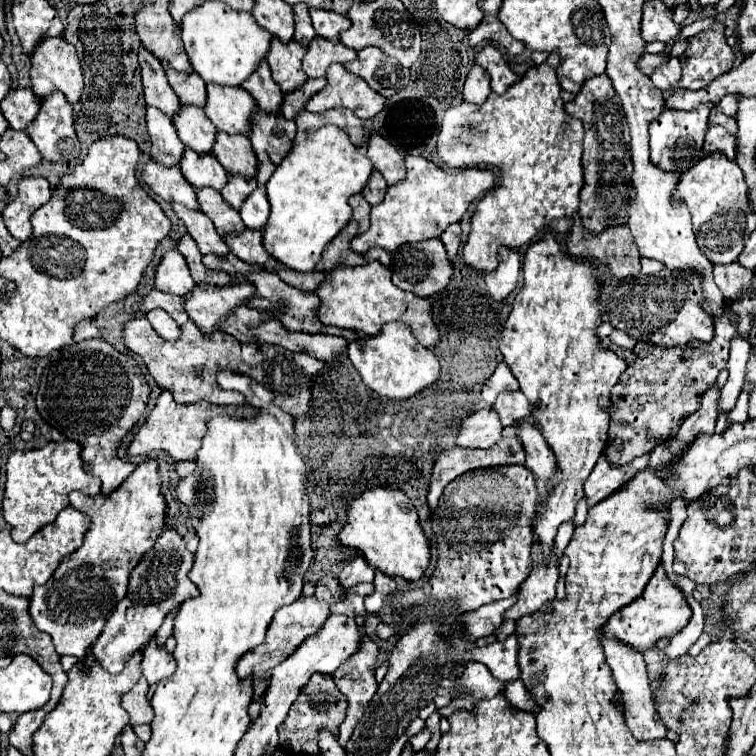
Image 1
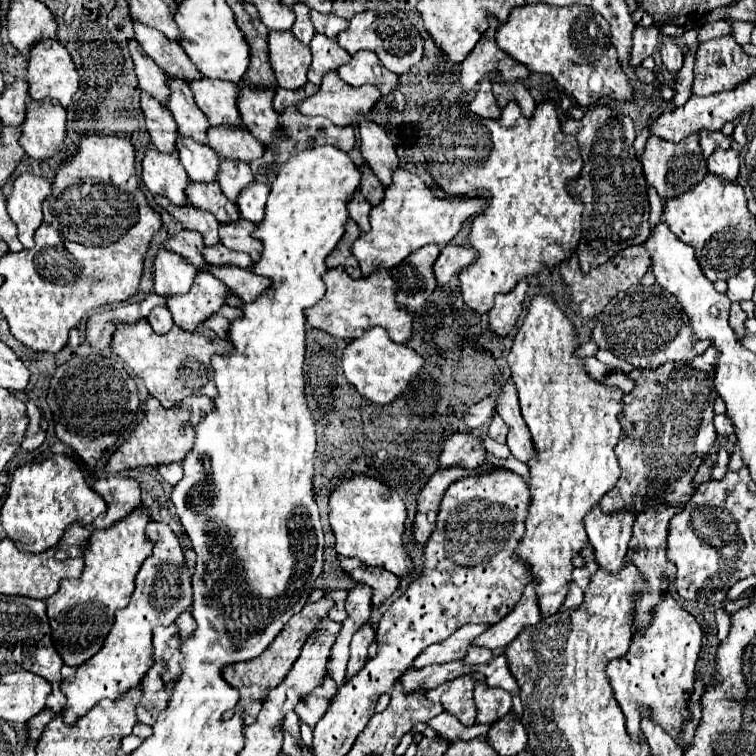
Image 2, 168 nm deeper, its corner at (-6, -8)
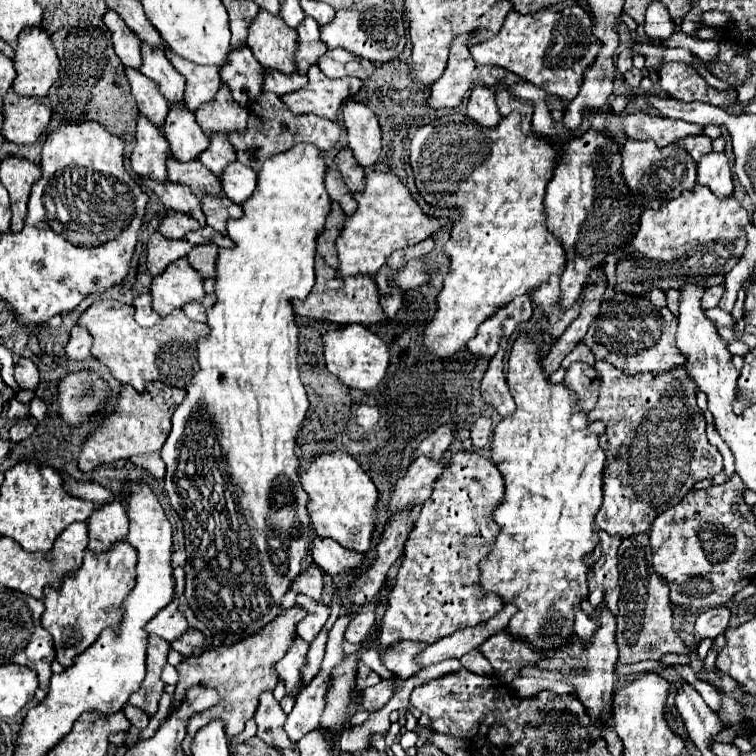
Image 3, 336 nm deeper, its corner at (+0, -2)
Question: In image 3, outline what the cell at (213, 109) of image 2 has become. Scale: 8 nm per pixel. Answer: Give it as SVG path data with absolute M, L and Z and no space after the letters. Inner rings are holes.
M165 50L167 58L171 64L181 72L187 80L187 90L185 90L185 100L187 108L191 112L197 112L203 104L211 102L215 94L221 88L221 78L219 78L219 68L217 66L199 66L193 62L187 62L185 58L173 54L173 50Z

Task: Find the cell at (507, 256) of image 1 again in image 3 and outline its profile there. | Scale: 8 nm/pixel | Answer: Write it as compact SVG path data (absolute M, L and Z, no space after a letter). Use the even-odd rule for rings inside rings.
M523 294L517 300L501 306L491 318L487 318L479 326L477 336L467 342L467 348L473 354L493 356L499 350L501 340L509 338L517 330L519 322L529 320L531 314L533 314L533 308L531 308L529 294Z

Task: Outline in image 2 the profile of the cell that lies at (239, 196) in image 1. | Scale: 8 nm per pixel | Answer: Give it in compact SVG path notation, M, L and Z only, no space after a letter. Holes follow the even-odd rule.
M223 160L219 164L219 186L223 190L223 194L235 202L239 198L239 192L251 184L253 172L249 168L249 164L239 164L239 160Z

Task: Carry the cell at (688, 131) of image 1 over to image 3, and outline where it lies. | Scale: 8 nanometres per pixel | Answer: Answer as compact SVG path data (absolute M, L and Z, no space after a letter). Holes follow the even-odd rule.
M625 140L621 156L623 176L641 206L657 210L661 204L677 198L683 190L691 190L697 184L697 164L693 162L693 158L689 158L689 152L679 144L659 148L653 140Z

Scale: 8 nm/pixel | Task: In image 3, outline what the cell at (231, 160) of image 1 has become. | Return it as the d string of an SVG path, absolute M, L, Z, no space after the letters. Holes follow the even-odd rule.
M225 84L217 92L217 98L209 102L209 106L201 106L201 110L197 110L195 116L197 116L197 124L211 134L213 132L243 134L247 130L247 120L249 120L249 112L237 106L237 102L233 102L229 88Z

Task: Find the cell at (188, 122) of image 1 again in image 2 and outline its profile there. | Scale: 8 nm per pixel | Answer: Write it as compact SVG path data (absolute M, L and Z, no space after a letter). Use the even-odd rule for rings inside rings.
M167 76L167 84L171 88L171 96L167 98L167 110L173 114L179 134L193 138L197 142L207 142L207 116L197 108L193 94L183 80L175 80L175 76Z

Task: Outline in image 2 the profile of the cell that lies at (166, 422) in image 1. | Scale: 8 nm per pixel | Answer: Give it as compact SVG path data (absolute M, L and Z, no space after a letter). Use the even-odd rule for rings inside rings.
M193 395L184 399L183 404L175 404L173 408L163 408L159 404L159 400L147 398L143 420L133 428L131 436L111 454L105 470L113 474L113 472L121 472L121 470L139 468L139 466L159 466L159 464L181 462L193 446L193 438L195 438L193 422L197 422L199 418L213 410L211 399L203 395Z

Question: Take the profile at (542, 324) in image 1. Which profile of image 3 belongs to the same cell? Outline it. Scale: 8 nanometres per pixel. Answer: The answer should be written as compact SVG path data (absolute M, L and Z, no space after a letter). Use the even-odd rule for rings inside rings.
M539 328L521 332L507 362L507 384L517 410L513 416L501 420L493 432L491 460L505 478L505 498L493 516L501 532L489 556L481 562L481 584L485 584L485 592L493 590L501 594L505 602L513 602L519 608L519 614L511 618L507 630L525 638L537 650L561 646L565 636L573 634L573 606L589 594L587 572L591 568L583 562L583 556L599 544L593 520L603 502L603 470L607 462L599 446L605 424L601 420L587 420L587 412L579 410L577 392L569 390L563 382L549 382L549 376L541 368L541 346L543 334Z

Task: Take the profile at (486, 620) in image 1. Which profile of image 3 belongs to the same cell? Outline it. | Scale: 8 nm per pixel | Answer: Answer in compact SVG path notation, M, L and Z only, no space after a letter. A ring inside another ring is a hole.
M399 642L397 646L389 646L389 650L381 650L381 660L389 672L397 674L399 678L409 678L419 672L415 662L417 654L421 654L429 644L427 642Z

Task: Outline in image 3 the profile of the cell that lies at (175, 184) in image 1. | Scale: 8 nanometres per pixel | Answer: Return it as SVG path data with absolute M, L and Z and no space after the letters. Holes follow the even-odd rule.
M141 116L137 120L137 142L131 152L133 170L141 178L167 182L167 160L169 160L169 142L163 138L157 126L153 126L147 118Z

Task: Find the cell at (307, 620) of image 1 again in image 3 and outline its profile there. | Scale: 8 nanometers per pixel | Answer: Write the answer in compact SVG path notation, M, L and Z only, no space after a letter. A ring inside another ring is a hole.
M301 606L287 608L273 622L269 622L269 626L265 626L265 630L259 630L257 634L253 634L253 638L249 638L245 642L237 642L237 646L219 646L219 648L207 650L207 652L201 654L201 658L189 656L189 658L185 658L177 666L177 670L179 670L179 682L177 682L173 706L177 706L183 700L185 690L189 686L199 684L199 682L203 686L215 688L221 694L221 702L219 704L215 704L211 710L207 710L207 712L197 714L197 716L191 718L189 728L187 728L187 736L185 736L185 742L183 742L183 750L185 752L189 750L193 734L199 728L203 728L205 724L209 724L213 718L225 720L225 732L227 732L227 736L235 736L235 734L239 734L245 728L245 724L257 712L259 696L263 692L273 692L275 690L277 680L279 680L279 676L275 672L275 662L281 660L287 654L287 650L291 648L291 644L295 640L293 630L295 630L295 626L297 626L297 622L301 618L305 618L305 610Z

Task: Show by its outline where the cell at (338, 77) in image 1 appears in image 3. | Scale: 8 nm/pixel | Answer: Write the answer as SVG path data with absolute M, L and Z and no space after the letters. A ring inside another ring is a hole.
M317 64L309 68L309 84L297 92L281 96L281 100L293 110L293 114L313 112L317 116L325 116L329 120L337 120L339 108L347 98L357 94L363 86L359 78L341 78L329 80Z

